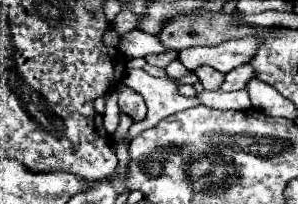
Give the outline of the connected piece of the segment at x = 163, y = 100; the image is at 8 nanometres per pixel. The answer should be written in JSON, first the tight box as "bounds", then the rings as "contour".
{"bounds":[122,69,199,141],"contour":[[[128,69],[122,82],[131,89],[135,89],[145,99],[145,103],[149,107],[147,119],[143,123],[135,123],[135,125],[129,127],[127,137],[125,137],[127,141],[131,141],[137,133],[153,127],[163,117],[169,117],[171,113],[199,105],[197,97],[179,95],[177,81],[168,75],[155,78],[145,74],[144,70]]]}

